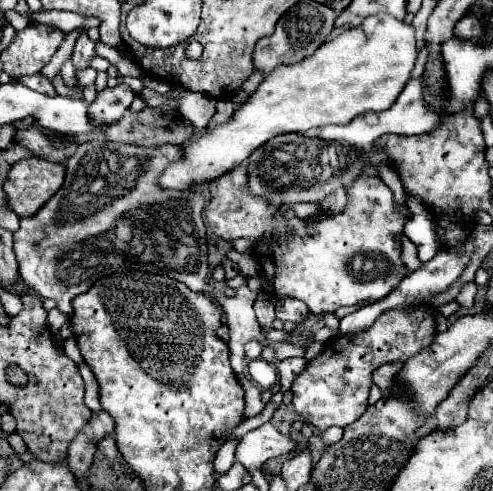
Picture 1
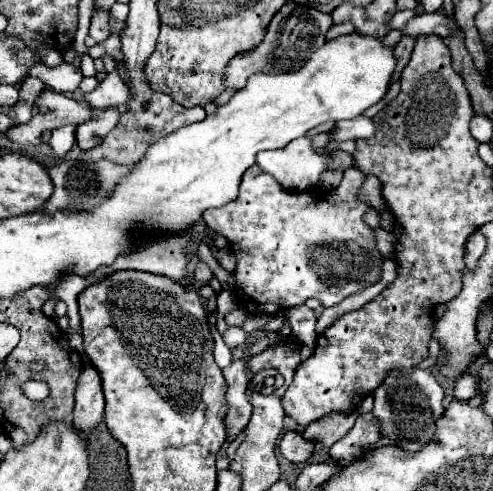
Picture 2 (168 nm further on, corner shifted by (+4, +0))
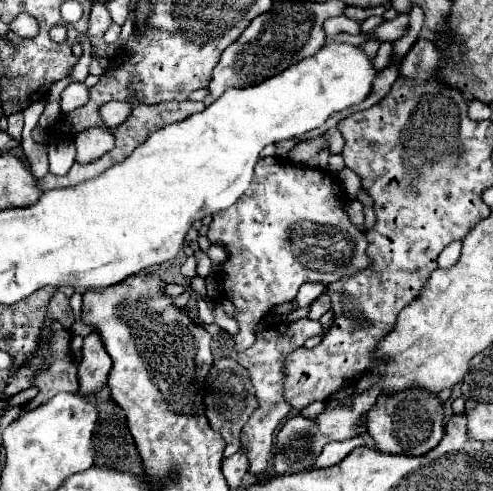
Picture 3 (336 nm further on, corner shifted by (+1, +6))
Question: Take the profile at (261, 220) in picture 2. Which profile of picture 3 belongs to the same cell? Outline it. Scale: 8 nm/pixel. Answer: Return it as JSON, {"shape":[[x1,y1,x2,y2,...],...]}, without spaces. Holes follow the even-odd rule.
{"shape":[[263,157,255,165,247,193,231,209,213,215,207,237,211,243,223,241,229,253,223,265,223,291,239,311,237,351,255,343,255,323,271,307,291,301,303,283,329,285,371,267,367,235,349,221,343,205,345,195,335,181,331,185,327,171]]}

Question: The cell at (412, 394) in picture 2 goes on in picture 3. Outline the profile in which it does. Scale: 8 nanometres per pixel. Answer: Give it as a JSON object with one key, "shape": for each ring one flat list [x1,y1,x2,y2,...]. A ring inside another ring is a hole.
{"shape":[[419,387,383,395,367,415,367,431,375,439,375,447,383,453,423,455,437,447,443,437,443,403,437,393]]}

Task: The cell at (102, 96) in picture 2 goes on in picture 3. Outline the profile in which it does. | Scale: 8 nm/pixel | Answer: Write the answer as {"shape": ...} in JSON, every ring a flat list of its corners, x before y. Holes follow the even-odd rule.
{"shape":[[71,83,65,87,61,95,61,111,69,113,87,103,87,99,89,99,89,87,85,83]]}

